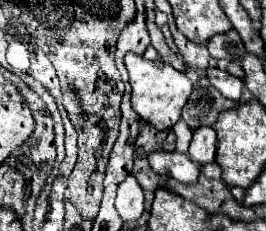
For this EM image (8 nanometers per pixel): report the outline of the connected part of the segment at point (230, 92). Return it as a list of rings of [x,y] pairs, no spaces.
[[[209,68],[207,70],[207,78],[211,82],[211,86],[215,86],[221,94],[225,94],[225,98],[233,98],[233,100],[241,100],[241,88],[243,88],[243,80],[231,76],[225,70],[219,68]]]

